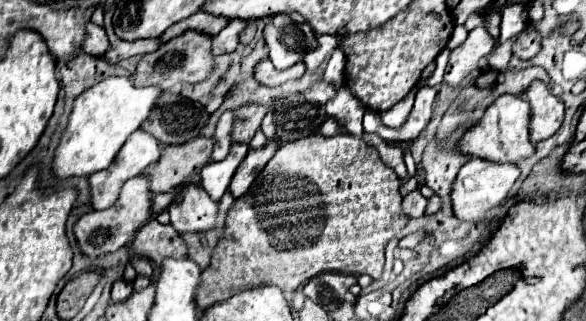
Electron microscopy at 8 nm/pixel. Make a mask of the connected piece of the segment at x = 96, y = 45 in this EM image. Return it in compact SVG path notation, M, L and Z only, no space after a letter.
M88 22L88 24L86 24L86 30L88 30L88 32L86 32L86 40L84 40L84 44L82 44L82 50L88 52L88 54L92 54L94 58L102 58L102 56L106 54L106 50L110 48L108 36L106 36L104 28Z

